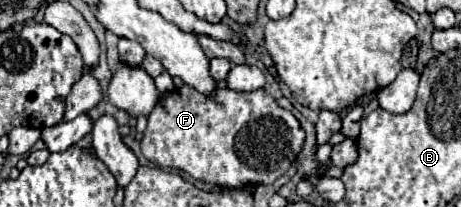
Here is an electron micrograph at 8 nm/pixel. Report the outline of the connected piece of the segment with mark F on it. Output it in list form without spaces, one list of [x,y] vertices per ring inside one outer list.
[[[183,85],[171,91],[167,99],[159,99],[155,111],[151,111],[141,151],[163,169],[181,169],[193,179],[219,187],[243,187],[247,183],[269,185],[285,175],[303,143],[305,131],[299,129],[297,117],[279,107],[265,89],[237,93],[217,87],[213,97],[207,97]]]

